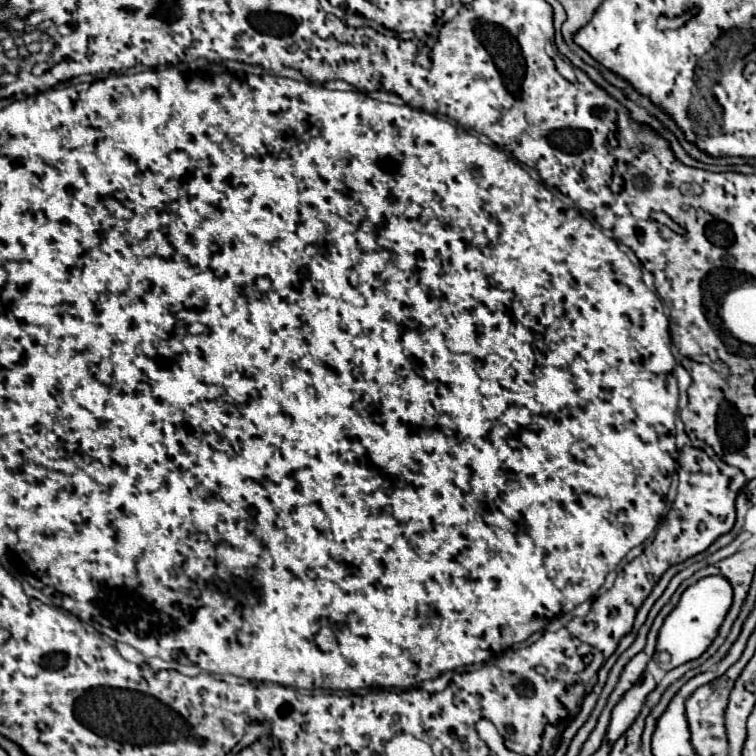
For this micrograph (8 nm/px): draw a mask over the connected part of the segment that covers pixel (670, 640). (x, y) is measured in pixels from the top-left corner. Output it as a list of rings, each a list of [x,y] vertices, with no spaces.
[[[717,575],[703,577],[695,585],[689,585],[683,591],[675,609],[665,617],[663,627],[659,629],[653,661],[659,663],[659,667],[663,671],[669,671],[681,663],[697,659],[715,639],[715,635],[731,607],[731,601],[733,601],[733,591],[731,591],[729,581],[725,581],[723,577],[717,577]]]

